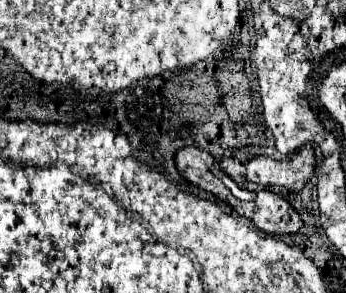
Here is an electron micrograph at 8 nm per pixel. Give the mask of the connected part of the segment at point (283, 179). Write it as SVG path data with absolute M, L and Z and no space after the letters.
M305 144L291 158L275 160L271 156L255 156L247 164L247 180L261 188L285 188L301 190L315 172L315 152L311 144Z

